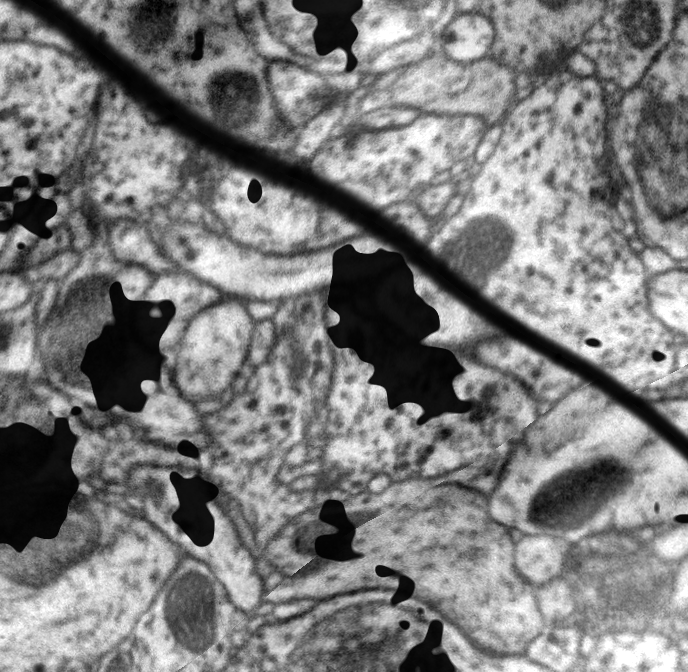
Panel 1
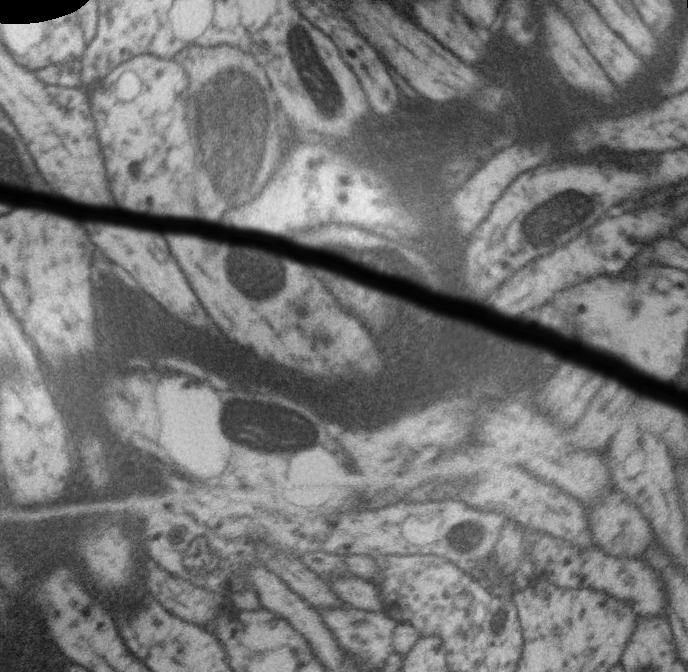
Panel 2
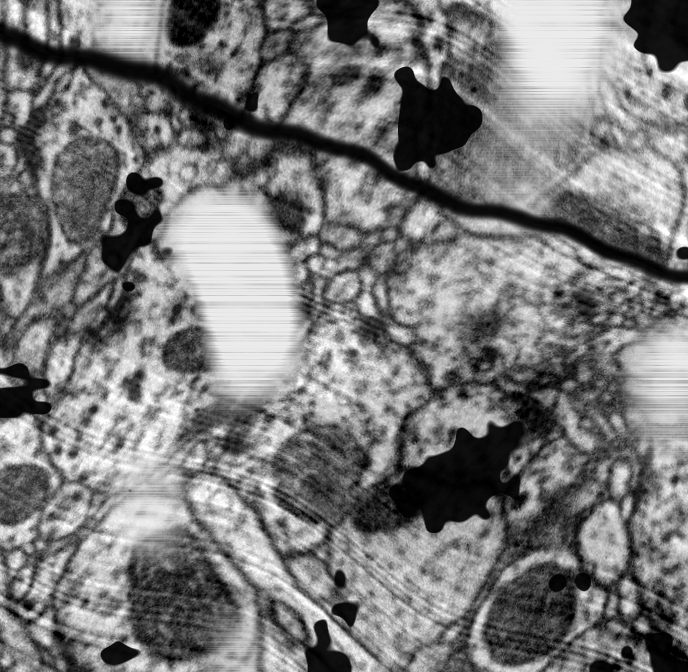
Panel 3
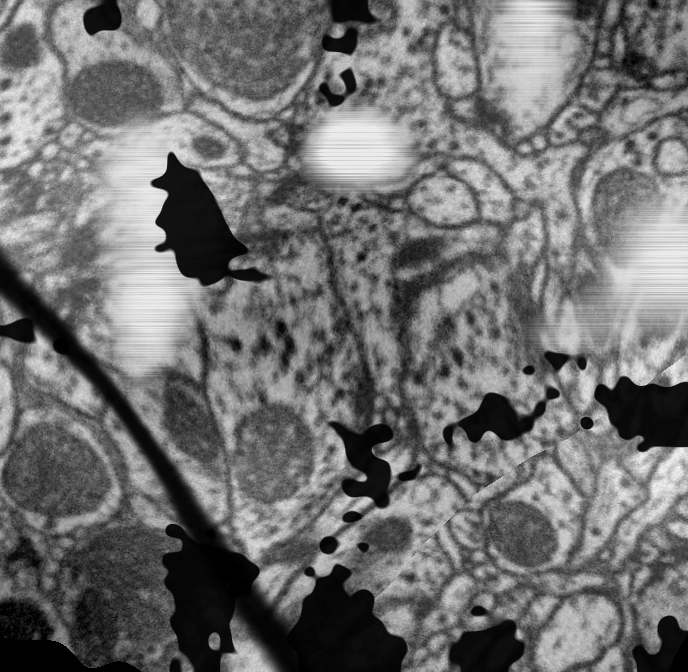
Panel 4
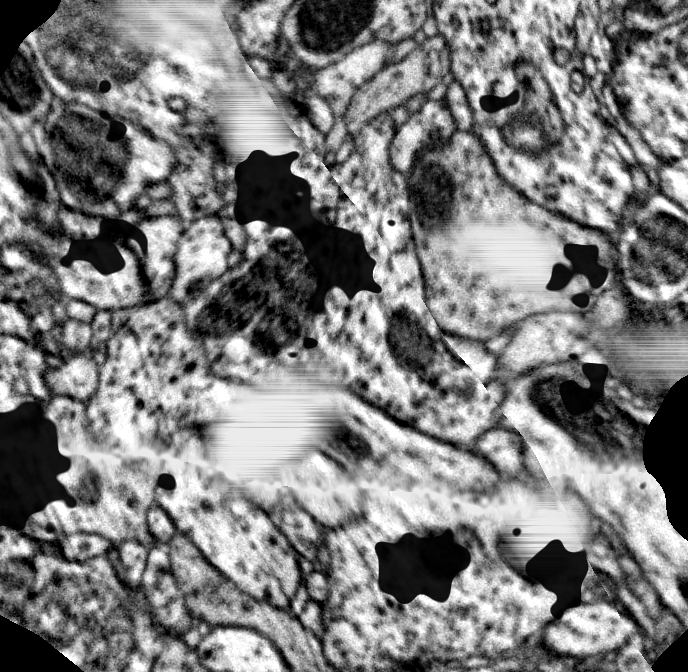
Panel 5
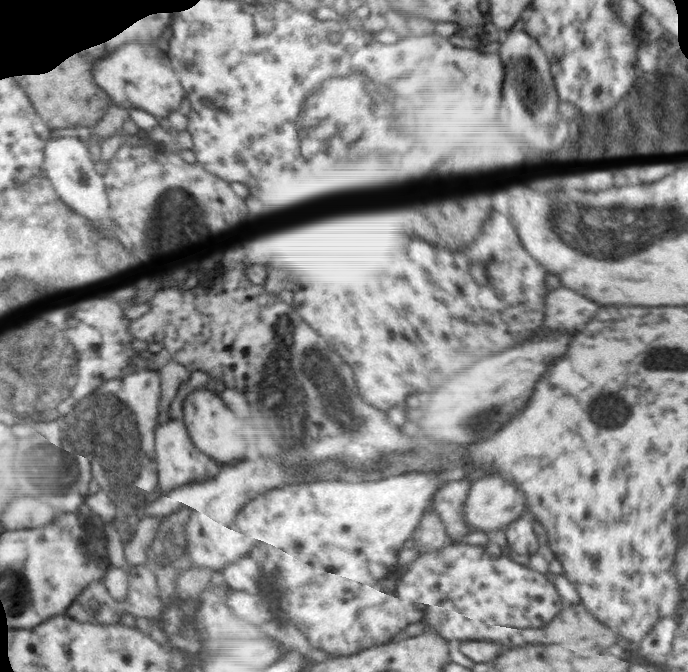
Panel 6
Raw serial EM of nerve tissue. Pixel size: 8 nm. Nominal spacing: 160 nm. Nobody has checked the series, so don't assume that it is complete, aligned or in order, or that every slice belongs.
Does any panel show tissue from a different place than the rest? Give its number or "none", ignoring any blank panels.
2

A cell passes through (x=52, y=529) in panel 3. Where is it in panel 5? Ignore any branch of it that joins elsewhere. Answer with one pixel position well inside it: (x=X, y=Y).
(x=300, y=528)

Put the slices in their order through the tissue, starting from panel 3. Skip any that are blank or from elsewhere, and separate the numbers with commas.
3, 4, 5, 6, 1

